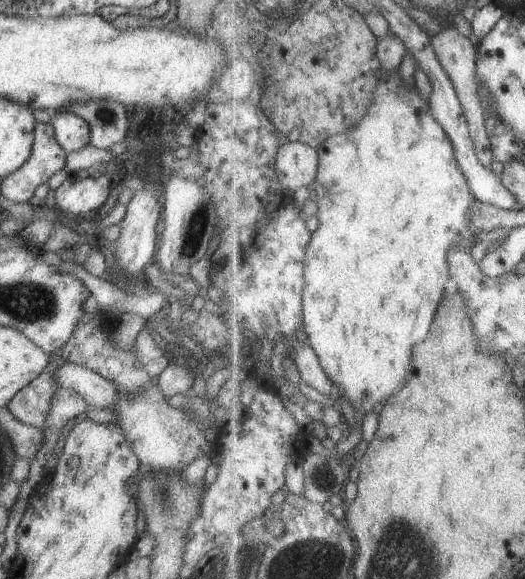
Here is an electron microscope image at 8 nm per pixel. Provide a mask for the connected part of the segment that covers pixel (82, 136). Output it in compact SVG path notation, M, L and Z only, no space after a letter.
M59 111L51 123L55 139L66 153L79 151L90 143L88 123L82 117Z

